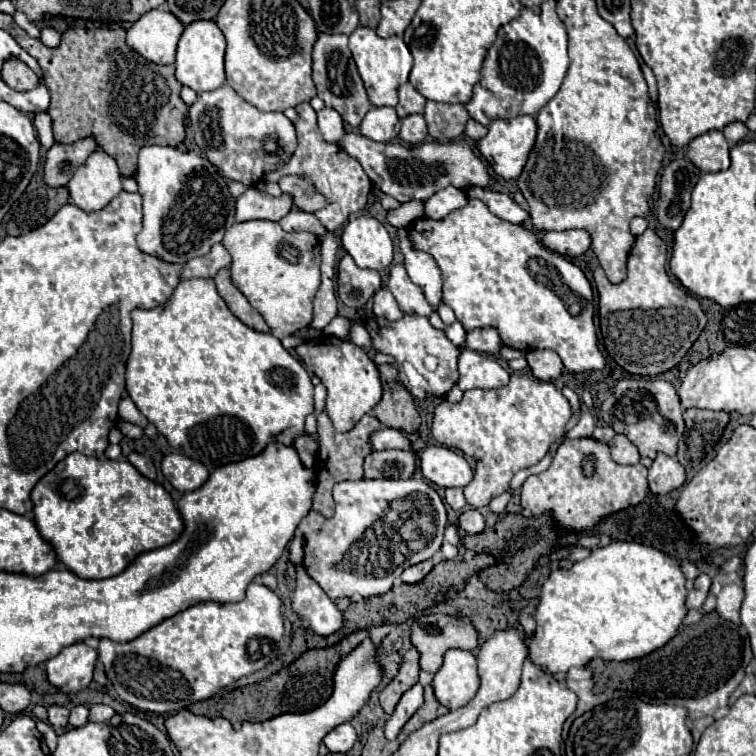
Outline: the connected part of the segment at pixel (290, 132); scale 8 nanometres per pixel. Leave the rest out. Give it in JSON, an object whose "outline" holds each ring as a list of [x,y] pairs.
{"outline":[[[227,83],[213,91],[197,93],[197,101],[189,107],[189,119],[193,139],[207,159],[227,179],[241,181],[247,187],[261,181],[265,171],[283,167],[297,147],[295,127],[283,113],[259,111]]]}

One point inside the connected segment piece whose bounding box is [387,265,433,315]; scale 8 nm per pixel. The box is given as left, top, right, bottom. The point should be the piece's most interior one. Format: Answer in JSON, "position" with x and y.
{"position":[411,300]}

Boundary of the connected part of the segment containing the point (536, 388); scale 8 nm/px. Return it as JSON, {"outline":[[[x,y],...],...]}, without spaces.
{"outline":[[[513,373],[509,385],[505,385],[505,387],[471,389],[471,391],[463,393],[463,399],[459,403],[443,401],[441,405],[437,405],[435,415],[433,415],[431,433],[437,443],[457,449],[465,457],[471,457],[475,461],[475,477],[463,491],[469,501],[487,503],[493,497],[497,497],[509,489],[509,481],[519,469],[531,467],[547,455],[549,445],[565,433],[565,425],[569,419],[571,419],[569,401],[563,397],[563,393],[553,383]]]}

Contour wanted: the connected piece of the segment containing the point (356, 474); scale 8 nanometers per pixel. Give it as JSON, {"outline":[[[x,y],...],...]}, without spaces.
{"outline":[[[323,413],[317,415],[317,433],[319,433],[319,453],[317,453],[317,463],[315,463],[315,473],[317,473],[317,491],[315,491],[315,497],[313,497],[313,509],[319,511],[321,515],[325,517],[331,517],[333,515],[333,497],[331,497],[331,489],[335,483],[339,481],[345,481],[345,479],[361,479],[363,477],[363,459],[369,455],[369,433],[379,429],[381,423],[371,415],[367,413],[361,421],[357,421],[353,425],[353,429],[345,431],[345,433],[339,433],[335,431],[331,419]]]}

